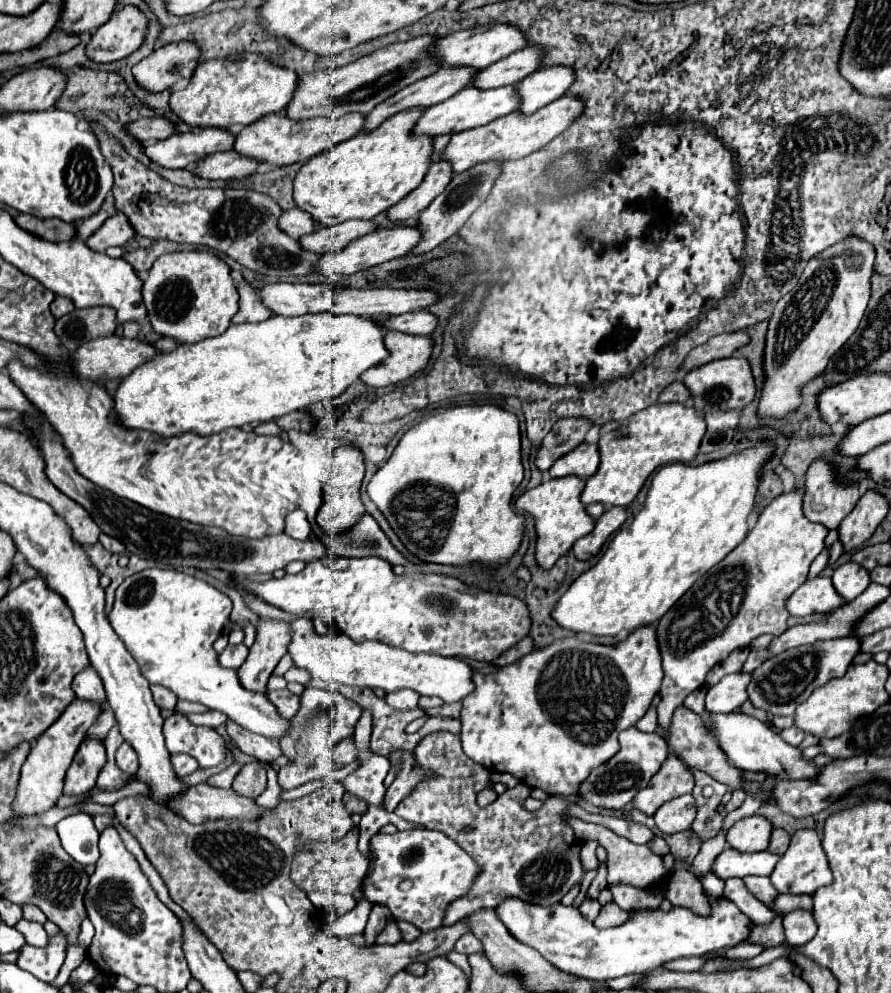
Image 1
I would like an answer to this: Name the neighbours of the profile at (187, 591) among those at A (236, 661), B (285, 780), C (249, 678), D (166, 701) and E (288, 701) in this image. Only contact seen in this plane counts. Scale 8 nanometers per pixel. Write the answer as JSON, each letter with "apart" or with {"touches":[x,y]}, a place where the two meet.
{"A":{"touches":[223,666]},"B":{"touches":[285,730]},"C":{"touches":[243,686]},"D":{"touches":[166,688]},"E":{"touches":[275,707]}}

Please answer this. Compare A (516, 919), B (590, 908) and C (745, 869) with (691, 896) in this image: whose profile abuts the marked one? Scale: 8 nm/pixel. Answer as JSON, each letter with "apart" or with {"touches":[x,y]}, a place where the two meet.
{"A":{"touches":[696,913]},"B":"apart","C":"apart"}

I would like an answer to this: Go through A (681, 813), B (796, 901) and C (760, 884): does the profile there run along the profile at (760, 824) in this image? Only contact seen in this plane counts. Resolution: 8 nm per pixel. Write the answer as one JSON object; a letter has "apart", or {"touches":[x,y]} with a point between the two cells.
{"A":"apart","B":"apart","C":"apart"}

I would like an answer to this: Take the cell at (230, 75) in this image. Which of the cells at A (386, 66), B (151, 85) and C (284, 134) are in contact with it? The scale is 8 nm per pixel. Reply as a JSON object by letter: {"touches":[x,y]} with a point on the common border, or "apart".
{"A":{"touches":[292,94]},"B":{"touches":[194,71]},"C":{"touches":[260,118]}}

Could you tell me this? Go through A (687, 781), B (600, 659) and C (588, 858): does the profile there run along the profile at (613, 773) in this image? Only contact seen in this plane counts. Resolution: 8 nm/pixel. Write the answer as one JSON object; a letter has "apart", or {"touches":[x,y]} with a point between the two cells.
{"A":{"touches":[651,778]},"B":{"touches":[607,760]},"C":"apart"}

